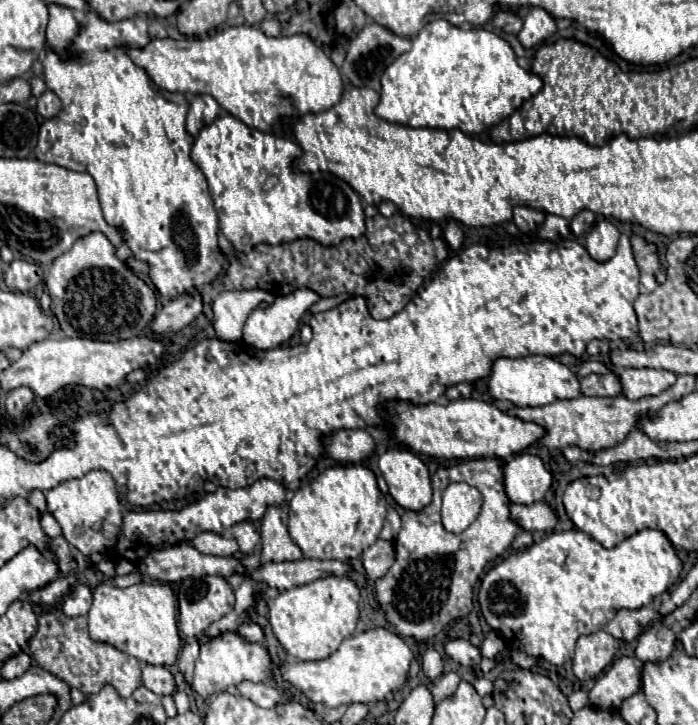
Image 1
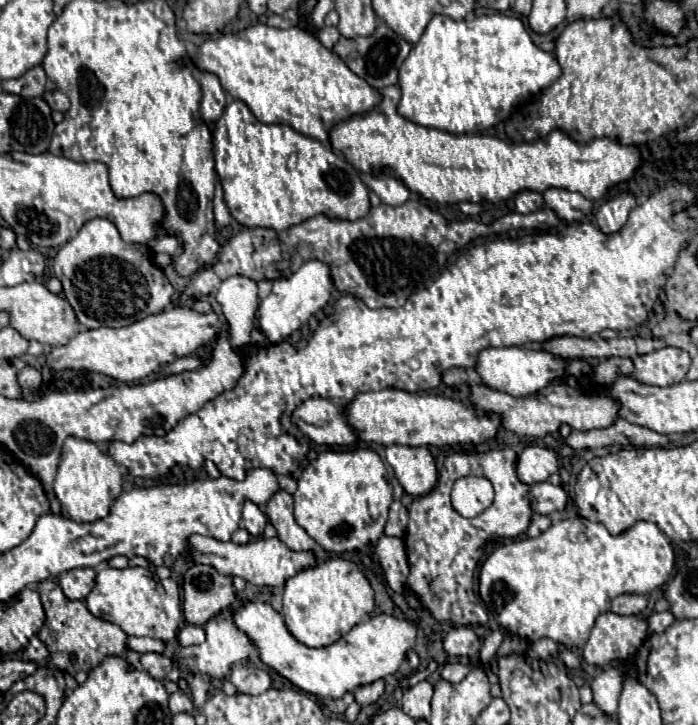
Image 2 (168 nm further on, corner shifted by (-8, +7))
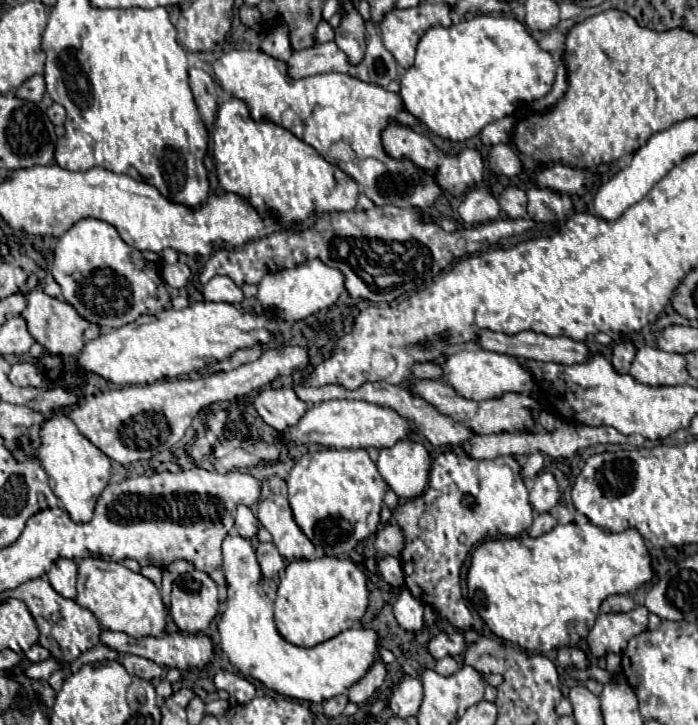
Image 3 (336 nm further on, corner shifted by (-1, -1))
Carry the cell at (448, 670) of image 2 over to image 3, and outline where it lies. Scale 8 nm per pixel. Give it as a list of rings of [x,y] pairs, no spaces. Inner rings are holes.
[[[453,657],[439,659],[439,661],[437,661],[437,667],[435,667],[435,671],[441,673],[441,675],[445,675],[445,677],[457,673],[457,669],[459,669],[459,663],[457,663],[457,659],[453,659]]]

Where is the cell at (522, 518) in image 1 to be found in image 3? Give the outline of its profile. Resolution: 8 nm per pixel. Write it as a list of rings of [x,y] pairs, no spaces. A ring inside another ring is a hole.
[[[539,473],[529,491],[529,503],[537,513],[549,513],[559,503],[557,481],[551,473]]]

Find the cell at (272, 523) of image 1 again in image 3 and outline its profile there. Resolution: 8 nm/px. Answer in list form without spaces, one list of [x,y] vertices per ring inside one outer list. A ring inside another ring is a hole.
[[[271,493],[269,497],[261,499],[257,517],[263,527],[273,535],[275,547],[289,563],[297,559],[311,559],[315,555],[313,543],[297,527],[289,503],[283,495]]]

